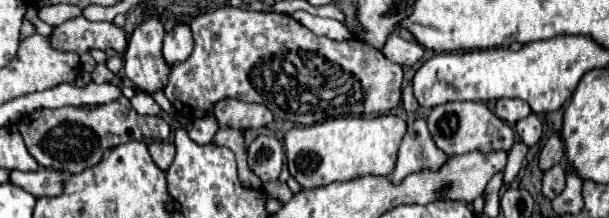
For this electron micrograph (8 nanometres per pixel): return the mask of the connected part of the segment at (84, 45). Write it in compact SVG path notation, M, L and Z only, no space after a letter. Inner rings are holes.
M79 16L61 26L55 26L51 36L51 44L57 50L77 52L83 54L87 50L115 50L117 56L109 58L107 66L115 74L123 68L123 52L129 46L129 34L125 28L115 26L113 22L89 22L87 18Z

